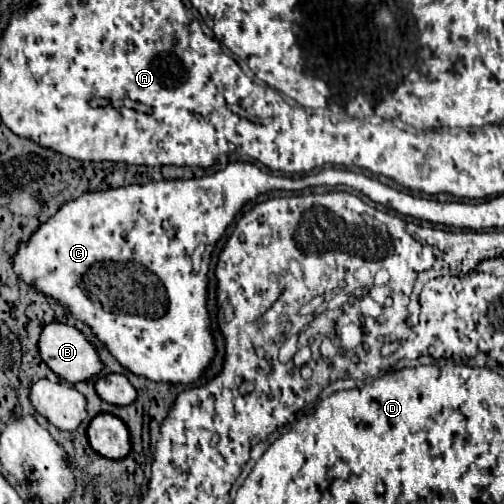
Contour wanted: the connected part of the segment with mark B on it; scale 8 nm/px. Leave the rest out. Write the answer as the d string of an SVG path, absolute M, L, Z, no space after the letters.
M48 323L48 325L44 325L44 329L40 333L40 339L38 339L38 351L40 351L40 359L58 377L66 379L72 385L78 383L78 381L92 379L102 369L102 363L98 359L98 353L94 349L94 345L90 345L76 327L70 327L70 325L64 325L64 323Z

